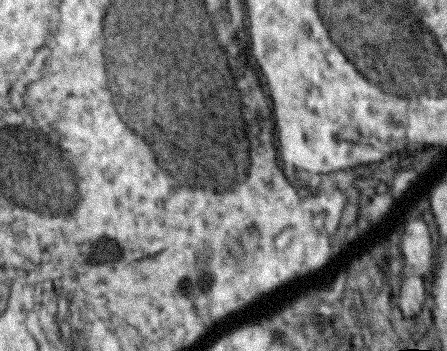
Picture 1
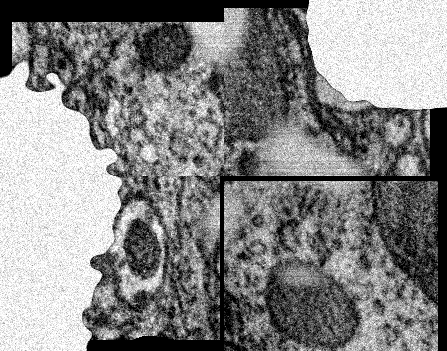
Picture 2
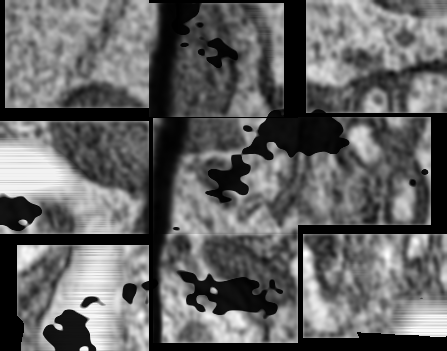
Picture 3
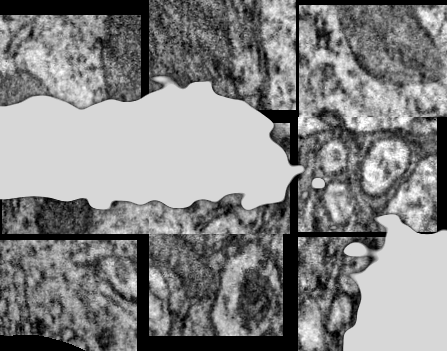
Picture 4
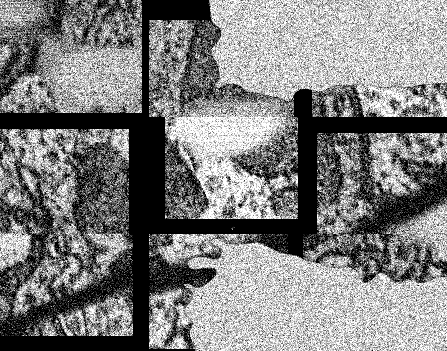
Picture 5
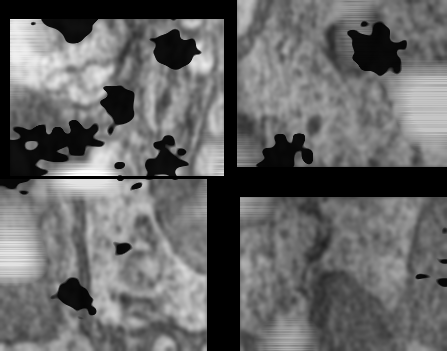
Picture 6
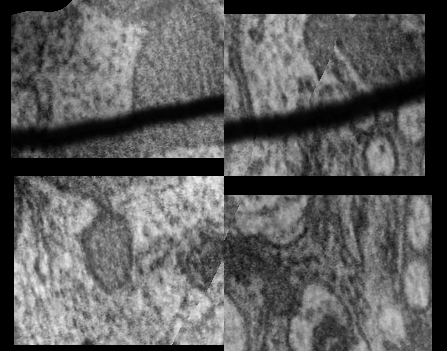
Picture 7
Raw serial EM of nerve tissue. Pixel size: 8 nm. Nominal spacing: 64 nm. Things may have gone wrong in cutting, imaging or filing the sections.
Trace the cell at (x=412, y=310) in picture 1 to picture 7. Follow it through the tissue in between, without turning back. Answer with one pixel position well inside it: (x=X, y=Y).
(x=417, y=276)

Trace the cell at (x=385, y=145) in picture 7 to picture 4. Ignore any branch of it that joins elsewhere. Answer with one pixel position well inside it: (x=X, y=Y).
(x=339, y=200)

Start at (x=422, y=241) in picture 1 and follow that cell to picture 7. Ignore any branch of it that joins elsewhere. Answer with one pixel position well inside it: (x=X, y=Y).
(x=420, y=218)

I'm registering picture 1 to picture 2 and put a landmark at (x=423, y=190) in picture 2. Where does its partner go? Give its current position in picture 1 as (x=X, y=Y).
(x=156, y=61)

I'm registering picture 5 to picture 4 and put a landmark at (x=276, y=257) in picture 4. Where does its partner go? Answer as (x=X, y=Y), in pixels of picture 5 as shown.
(x=365, y=252)

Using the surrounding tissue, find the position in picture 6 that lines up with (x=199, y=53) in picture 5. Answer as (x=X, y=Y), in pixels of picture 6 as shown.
(x=429, y=212)

